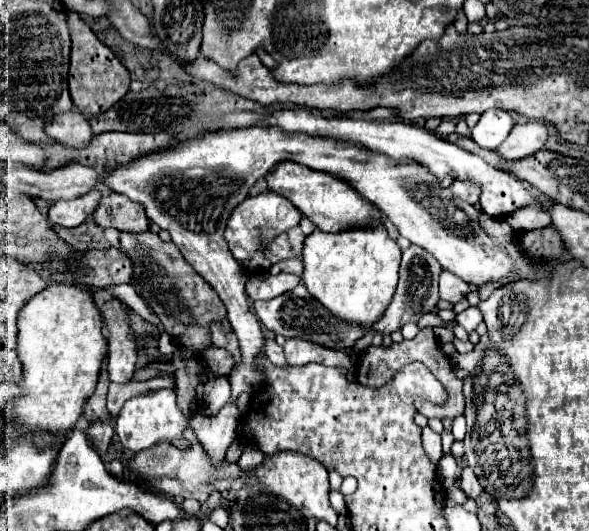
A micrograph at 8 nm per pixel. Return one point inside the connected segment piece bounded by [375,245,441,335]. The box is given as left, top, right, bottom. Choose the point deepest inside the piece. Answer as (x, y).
(416, 293)

